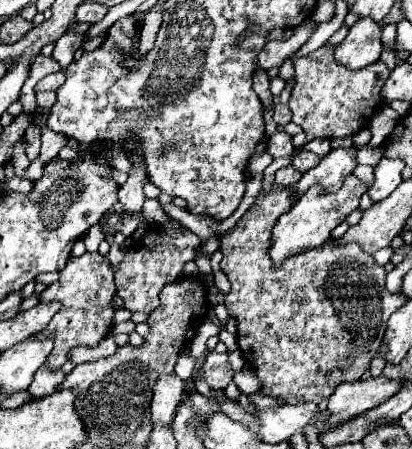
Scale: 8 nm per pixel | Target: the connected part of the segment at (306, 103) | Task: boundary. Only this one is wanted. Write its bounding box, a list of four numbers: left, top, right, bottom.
[290,43,390,141]

